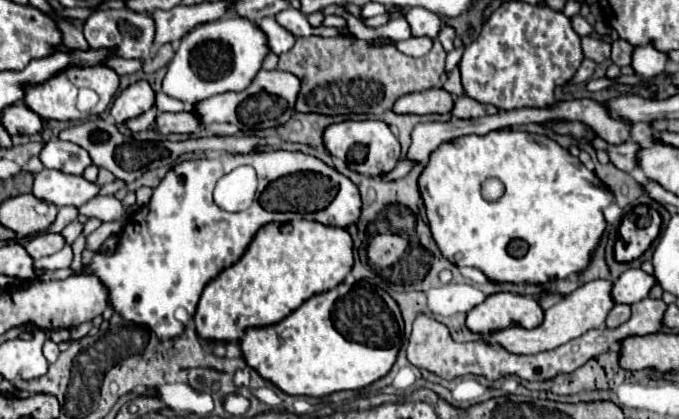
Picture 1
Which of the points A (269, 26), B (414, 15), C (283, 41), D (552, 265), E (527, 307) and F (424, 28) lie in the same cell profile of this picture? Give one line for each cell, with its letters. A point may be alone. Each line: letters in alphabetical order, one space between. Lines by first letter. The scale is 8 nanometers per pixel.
A C
B F
D
E

